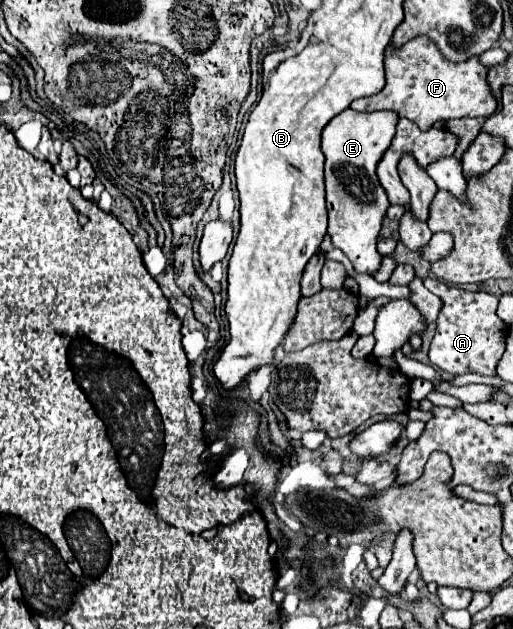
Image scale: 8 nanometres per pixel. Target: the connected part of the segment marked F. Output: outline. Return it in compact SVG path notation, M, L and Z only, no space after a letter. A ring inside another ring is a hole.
M417 36L399 48L393 44L387 46L385 88L375 96L353 100L349 108L357 112L393 110L399 118L413 120L421 130L429 130L435 122L457 118L459 114L491 116L497 110L497 98L491 94L487 72L489 68L479 62L479 56L463 62L451 62L441 56L437 44L433 44L427 36Z

